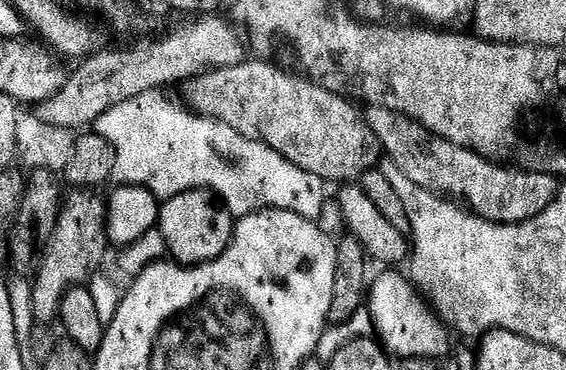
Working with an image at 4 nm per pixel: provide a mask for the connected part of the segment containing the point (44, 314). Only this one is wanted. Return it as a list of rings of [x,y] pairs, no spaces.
[[[73,190],[62,199],[54,233],[35,275],[32,277],[34,318],[38,325],[48,325],[58,319],[63,294],[78,286],[88,285],[94,273],[100,273],[105,251],[111,248],[105,235],[106,201],[93,190]]]

